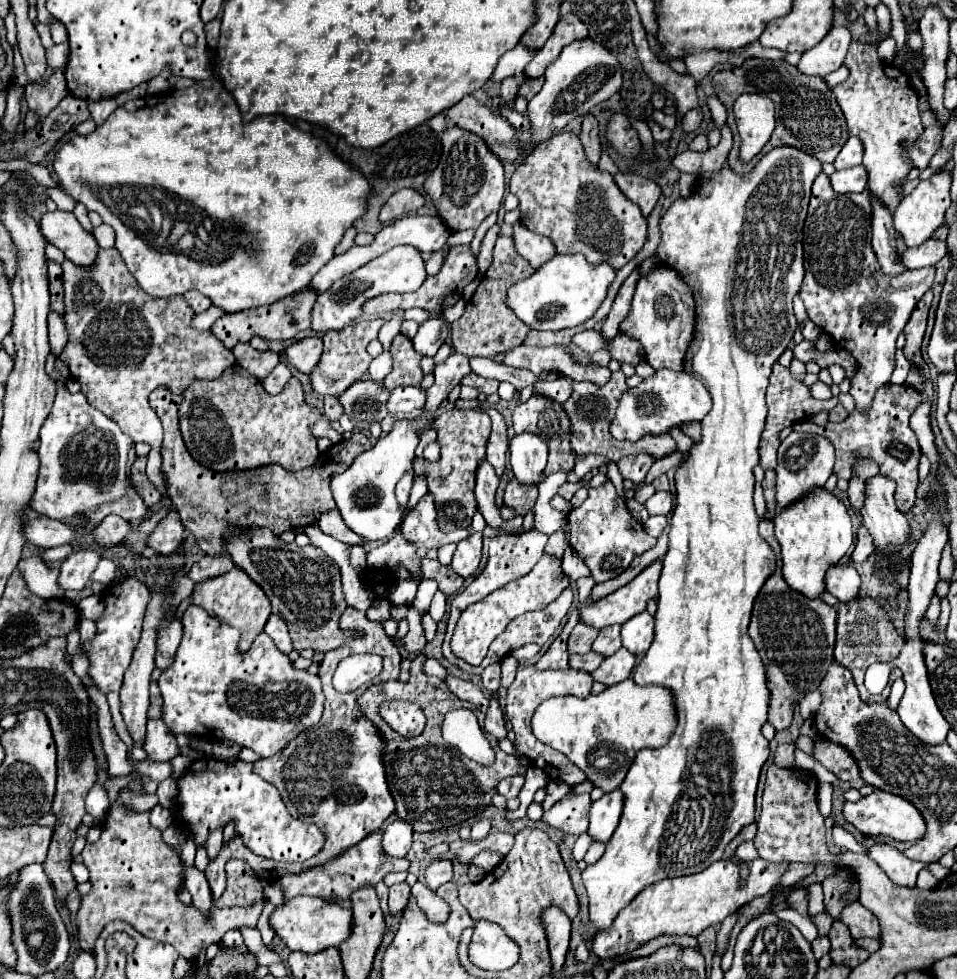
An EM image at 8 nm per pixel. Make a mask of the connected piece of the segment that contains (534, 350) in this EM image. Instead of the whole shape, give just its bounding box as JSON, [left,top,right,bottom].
[504,345,610,385]

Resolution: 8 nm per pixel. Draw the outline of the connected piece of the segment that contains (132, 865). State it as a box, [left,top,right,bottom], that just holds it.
[76,801,266,961]

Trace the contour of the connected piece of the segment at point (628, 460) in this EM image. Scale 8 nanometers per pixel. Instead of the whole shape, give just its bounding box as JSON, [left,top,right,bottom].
[616,453,654,485]

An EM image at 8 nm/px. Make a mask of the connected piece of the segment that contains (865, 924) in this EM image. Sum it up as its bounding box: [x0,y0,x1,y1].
[840,901,880,937]

